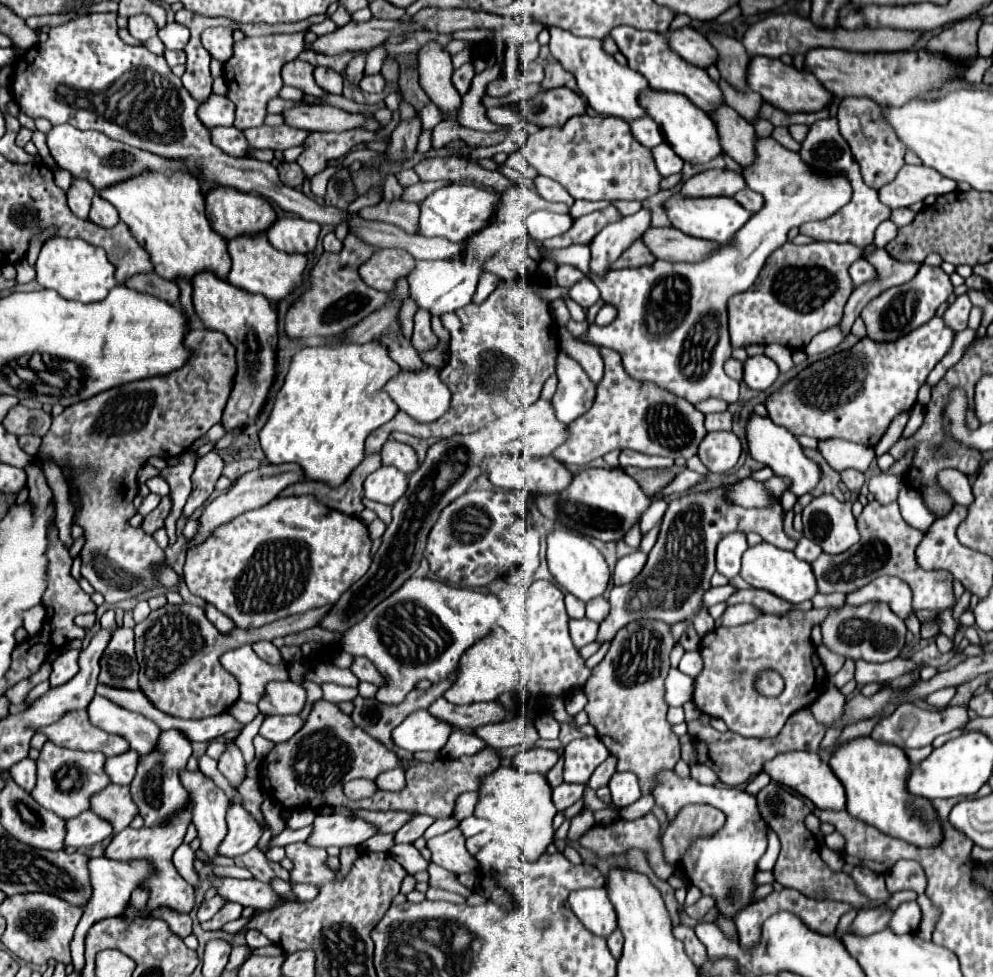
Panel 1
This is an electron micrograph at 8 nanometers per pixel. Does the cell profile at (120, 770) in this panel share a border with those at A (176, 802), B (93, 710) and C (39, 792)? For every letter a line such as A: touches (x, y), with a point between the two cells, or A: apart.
A: touches (135, 770)
B: touches (135, 751)
C: touches (105, 771)

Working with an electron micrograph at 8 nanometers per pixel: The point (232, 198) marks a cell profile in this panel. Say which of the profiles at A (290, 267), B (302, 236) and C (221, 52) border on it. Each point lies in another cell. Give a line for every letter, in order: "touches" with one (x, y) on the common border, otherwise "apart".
A: touches (246, 235)
B: touches (270, 225)
C: apart

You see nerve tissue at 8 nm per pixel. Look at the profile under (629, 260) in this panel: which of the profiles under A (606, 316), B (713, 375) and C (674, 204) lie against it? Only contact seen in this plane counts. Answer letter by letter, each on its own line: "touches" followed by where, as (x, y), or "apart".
A: apart
B: touches (632, 267)
C: apart

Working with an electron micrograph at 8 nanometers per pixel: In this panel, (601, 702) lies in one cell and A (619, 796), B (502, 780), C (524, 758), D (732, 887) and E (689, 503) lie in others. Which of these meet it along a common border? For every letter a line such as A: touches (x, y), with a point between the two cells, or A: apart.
A: touches (635, 775)
B: apart
C: apart
D: touches (655, 776)
E: touches (639, 620)

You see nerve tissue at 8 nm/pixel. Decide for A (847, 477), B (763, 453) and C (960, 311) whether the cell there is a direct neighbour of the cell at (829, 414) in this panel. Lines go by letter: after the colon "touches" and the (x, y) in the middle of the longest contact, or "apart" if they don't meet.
A: apart
B: touches (784, 427)
C: touches (947, 325)

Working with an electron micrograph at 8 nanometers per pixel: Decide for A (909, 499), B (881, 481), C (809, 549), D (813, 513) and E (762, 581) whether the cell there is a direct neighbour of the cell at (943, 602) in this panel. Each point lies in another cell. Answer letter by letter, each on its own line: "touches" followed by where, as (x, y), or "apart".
A: touches (905, 520)
B: touches (884, 504)
C: touches (816, 558)
D: touches (851, 546)
E: touches (815, 577)

